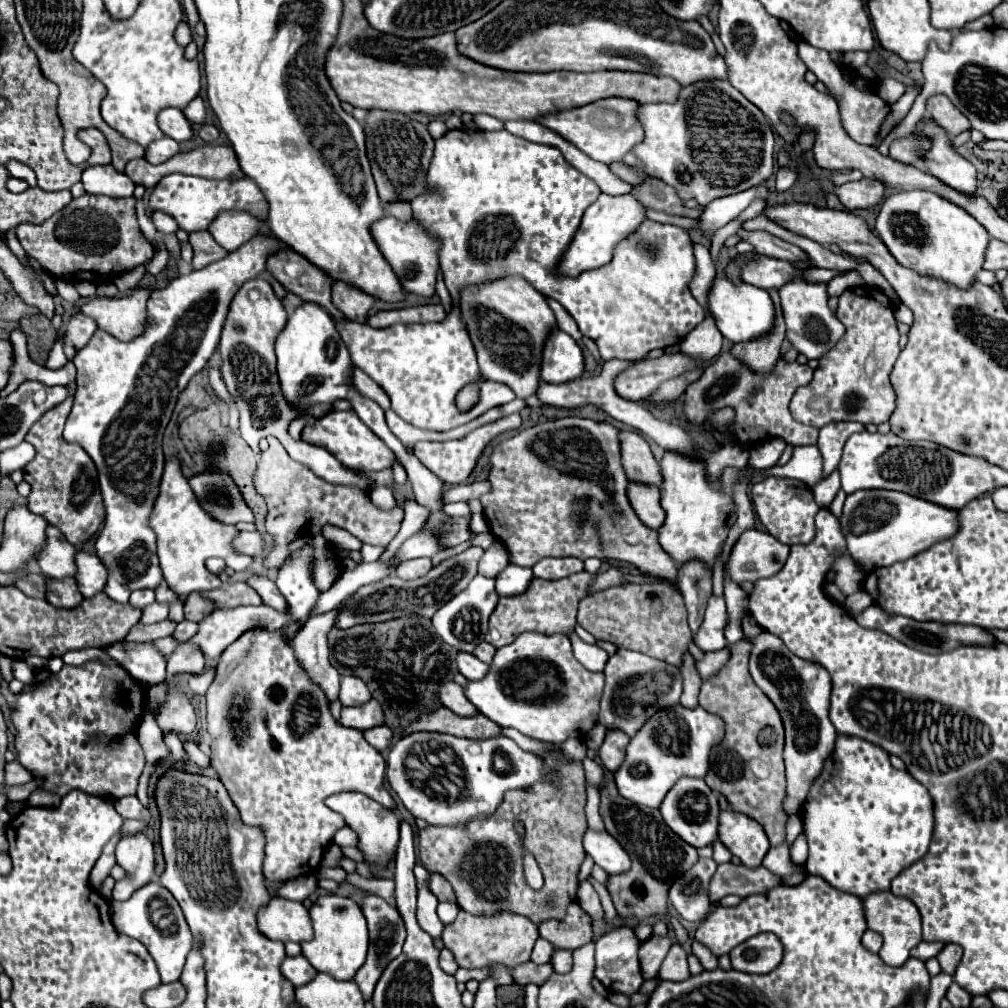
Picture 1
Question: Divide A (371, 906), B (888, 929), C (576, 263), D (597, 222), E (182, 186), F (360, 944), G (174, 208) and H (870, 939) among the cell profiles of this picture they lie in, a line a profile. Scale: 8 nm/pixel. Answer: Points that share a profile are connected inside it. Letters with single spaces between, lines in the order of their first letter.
A
B
C D
E G
F
H

